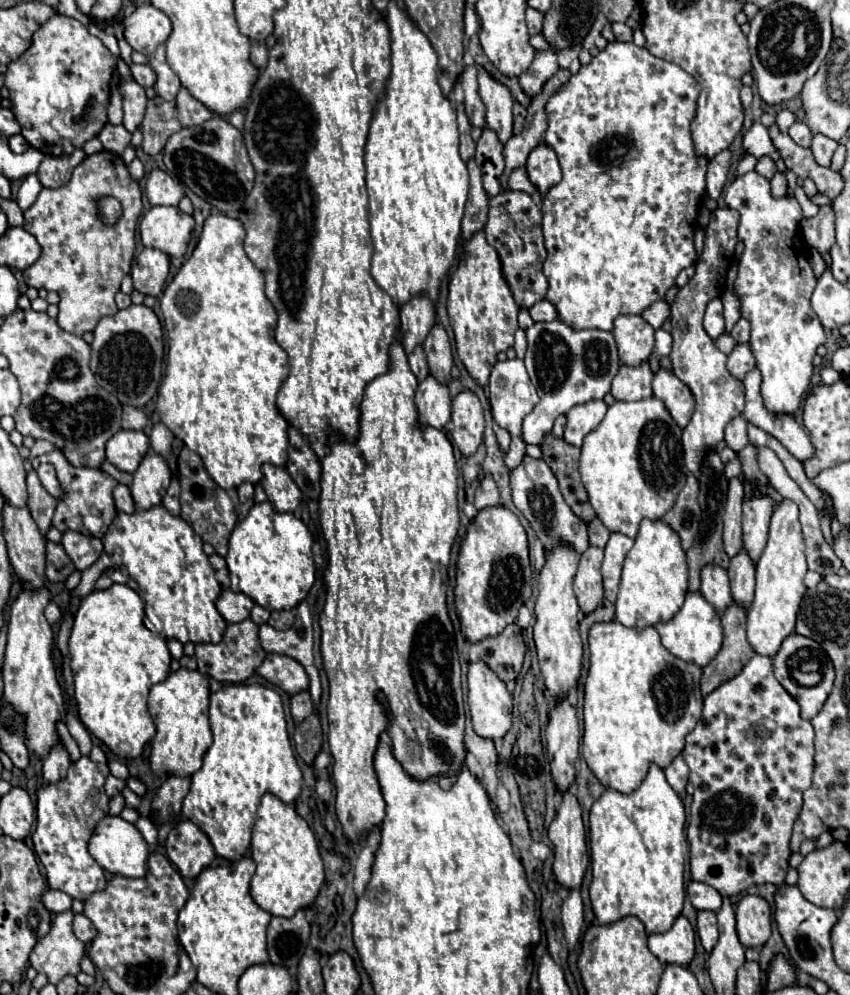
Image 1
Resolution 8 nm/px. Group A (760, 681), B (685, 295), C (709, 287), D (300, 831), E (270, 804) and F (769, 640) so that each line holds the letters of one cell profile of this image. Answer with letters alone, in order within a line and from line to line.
A
B C
D E
F

